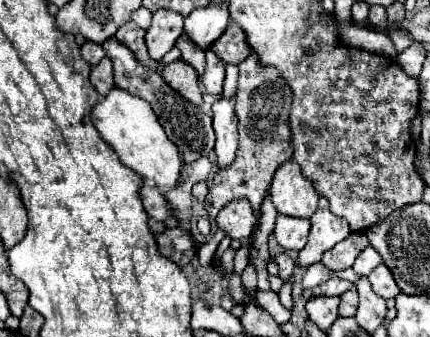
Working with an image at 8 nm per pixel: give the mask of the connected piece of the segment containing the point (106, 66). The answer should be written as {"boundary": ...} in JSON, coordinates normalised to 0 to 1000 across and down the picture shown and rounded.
{"boundary":[[[240,169],[226,193],[212,199],[212,223],[207,223],[212,252],[221,258],[221,270],[230,276],[230,288],[240,288],[263,252],[263,199],[253,169]]]}

